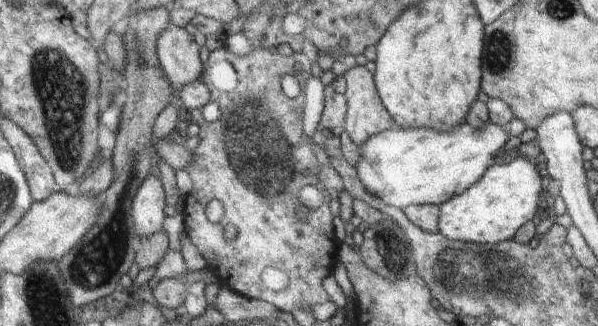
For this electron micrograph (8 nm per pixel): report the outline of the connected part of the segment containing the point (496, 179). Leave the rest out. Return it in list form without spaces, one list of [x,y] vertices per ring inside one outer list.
[[[518,156],[510,162],[501,159],[472,188],[439,206],[438,232],[457,242],[500,244],[511,240],[536,215],[540,195],[542,181],[528,158]]]

